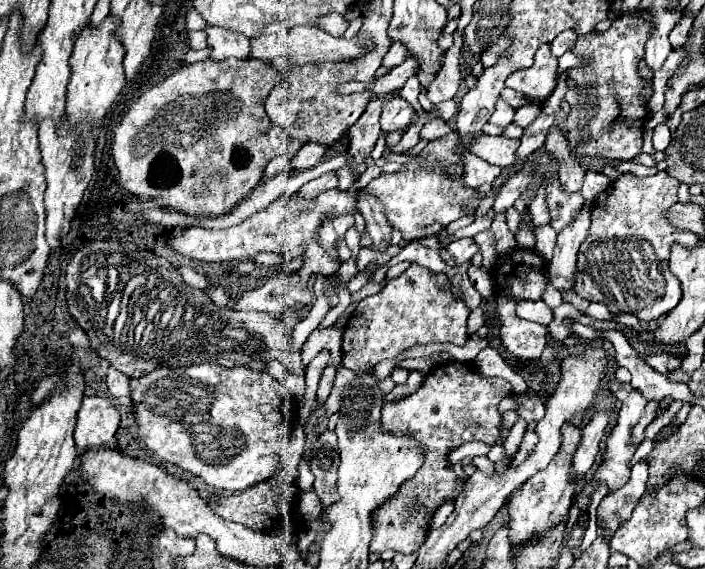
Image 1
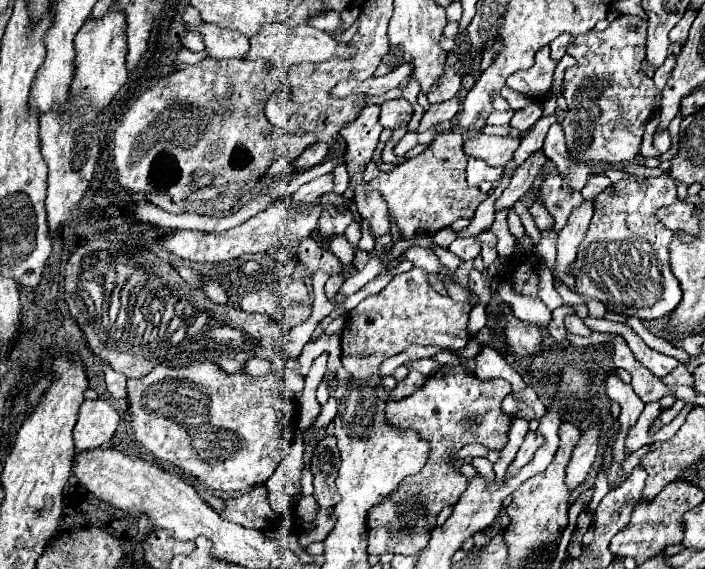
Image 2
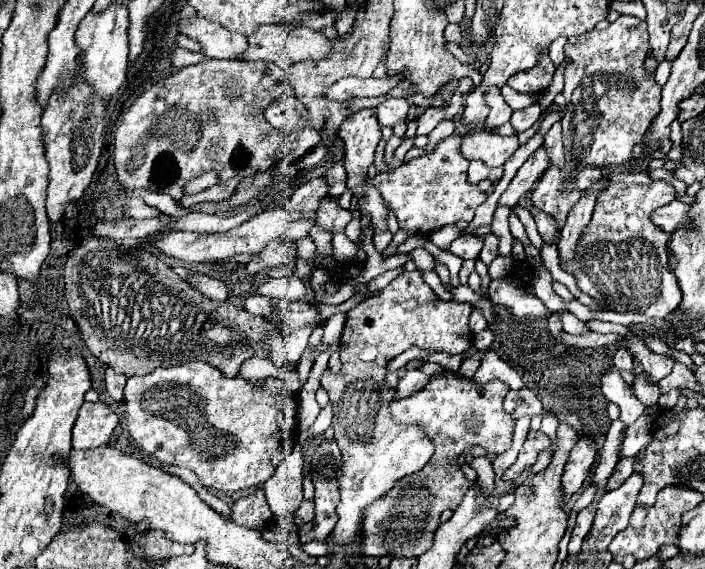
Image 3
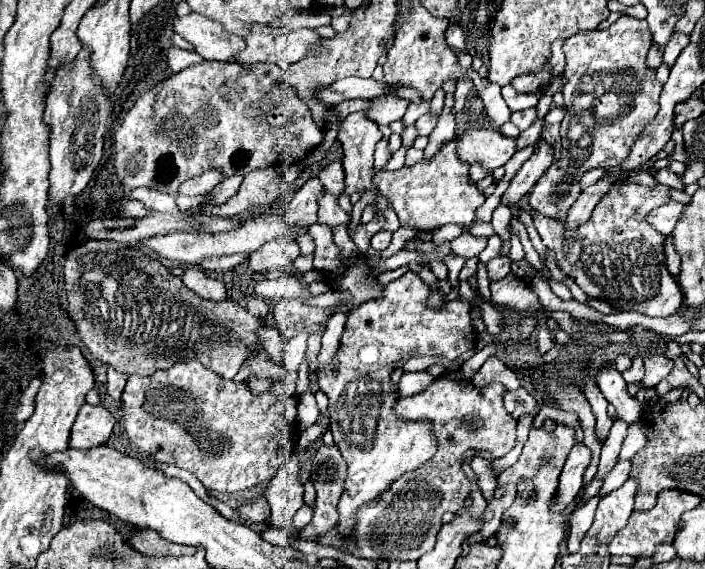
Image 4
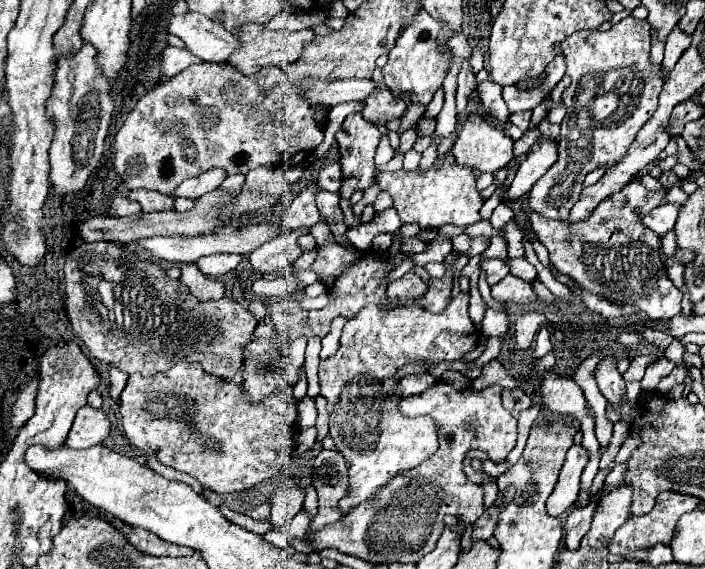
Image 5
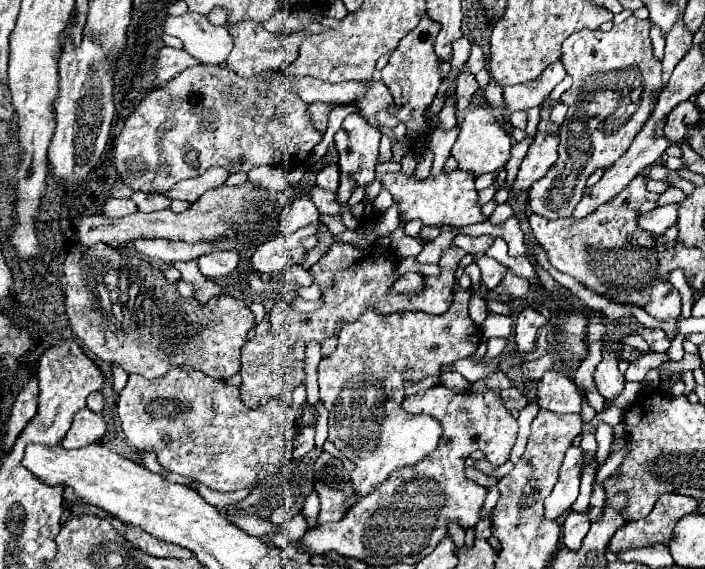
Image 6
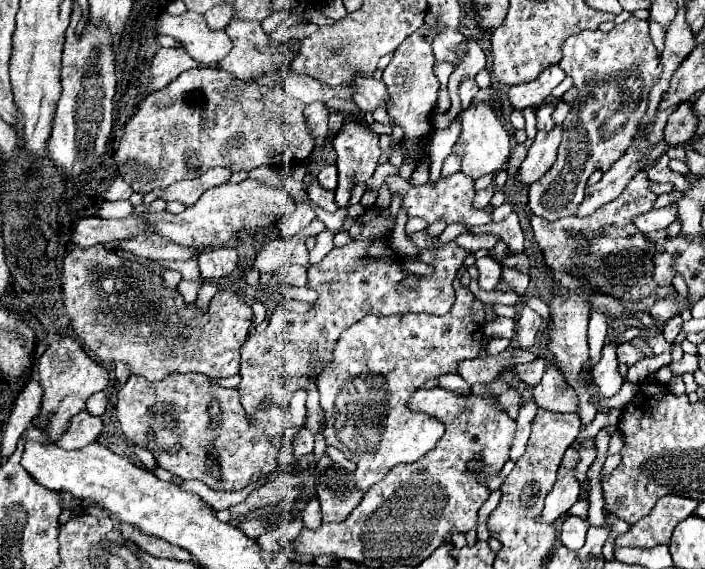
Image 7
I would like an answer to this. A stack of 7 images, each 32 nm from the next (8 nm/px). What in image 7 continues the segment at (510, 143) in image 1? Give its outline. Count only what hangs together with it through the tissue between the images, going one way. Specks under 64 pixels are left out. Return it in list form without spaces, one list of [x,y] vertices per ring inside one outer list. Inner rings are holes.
[[[488,102],[472,104],[462,114],[462,132],[458,142],[454,144],[454,152],[462,152],[462,172],[472,176],[474,180],[484,174],[494,174],[502,168],[502,164],[510,158],[510,136],[504,126],[496,120],[496,114]]]

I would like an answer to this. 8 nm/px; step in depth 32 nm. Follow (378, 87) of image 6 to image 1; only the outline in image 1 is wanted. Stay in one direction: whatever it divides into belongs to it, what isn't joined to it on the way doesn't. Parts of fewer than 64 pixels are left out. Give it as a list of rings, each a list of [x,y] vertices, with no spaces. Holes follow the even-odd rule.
[[[392,98],[390,102],[384,104],[382,108],[382,116],[380,116],[380,128],[382,132],[404,132],[410,122],[414,120],[416,110],[404,100],[404,98]]]

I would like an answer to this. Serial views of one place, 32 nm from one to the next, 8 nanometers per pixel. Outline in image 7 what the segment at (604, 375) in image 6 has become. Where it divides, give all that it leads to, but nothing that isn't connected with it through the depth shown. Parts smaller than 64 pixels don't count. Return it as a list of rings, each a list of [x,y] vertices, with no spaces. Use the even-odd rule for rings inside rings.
[[[608,336],[604,348],[602,348],[602,358],[600,362],[592,368],[592,380],[596,382],[600,396],[614,396],[620,392],[624,378],[618,372],[618,360],[616,360],[616,340]]]

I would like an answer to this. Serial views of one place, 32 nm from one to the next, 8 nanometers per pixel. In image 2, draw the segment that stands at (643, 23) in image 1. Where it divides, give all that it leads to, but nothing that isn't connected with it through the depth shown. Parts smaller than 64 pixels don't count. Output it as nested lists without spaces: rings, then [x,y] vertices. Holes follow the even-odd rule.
[[[619,15],[614,28],[614,38],[608,38],[608,28],[604,32],[590,30],[588,34],[576,36],[572,44],[568,46],[568,54],[576,58],[576,66],[566,70],[564,82],[564,98],[568,102],[568,112],[562,122],[566,144],[570,150],[570,156],[578,162],[630,162],[640,154],[642,134],[648,118],[654,112],[654,96],[656,88],[652,78],[644,76],[640,70],[640,62],[646,56],[646,30],[648,22],[637,16]]]

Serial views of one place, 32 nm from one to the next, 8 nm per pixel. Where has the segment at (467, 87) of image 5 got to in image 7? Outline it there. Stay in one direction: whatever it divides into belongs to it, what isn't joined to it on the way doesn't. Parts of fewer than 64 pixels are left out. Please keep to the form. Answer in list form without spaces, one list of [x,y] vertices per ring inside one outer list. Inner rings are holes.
[[[462,78],[462,84],[458,88],[460,100],[462,100],[462,110],[466,110],[472,102],[472,98],[476,96],[478,92],[478,86],[476,86],[476,80],[474,78]]]

